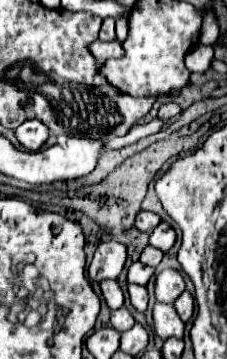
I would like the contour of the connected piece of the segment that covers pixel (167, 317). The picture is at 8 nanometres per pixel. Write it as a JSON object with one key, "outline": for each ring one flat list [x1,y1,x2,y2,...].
{"outline":[[155,303,155,307,153,307,153,331,161,339,169,339,169,337,183,339,183,329,185,329,185,323,177,317,177,311,173,309,173,305]]}

